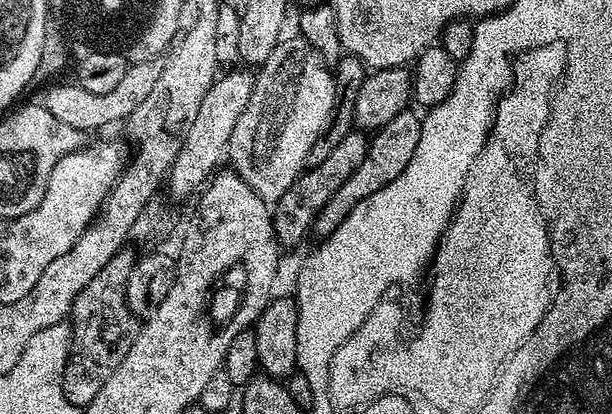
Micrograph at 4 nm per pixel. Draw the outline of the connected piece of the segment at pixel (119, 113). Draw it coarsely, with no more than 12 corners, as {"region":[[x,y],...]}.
{"region":[[128,67],[115,88],[55,82],[40,105],[86,133],[121,124],[152,93],[155,68]]}

